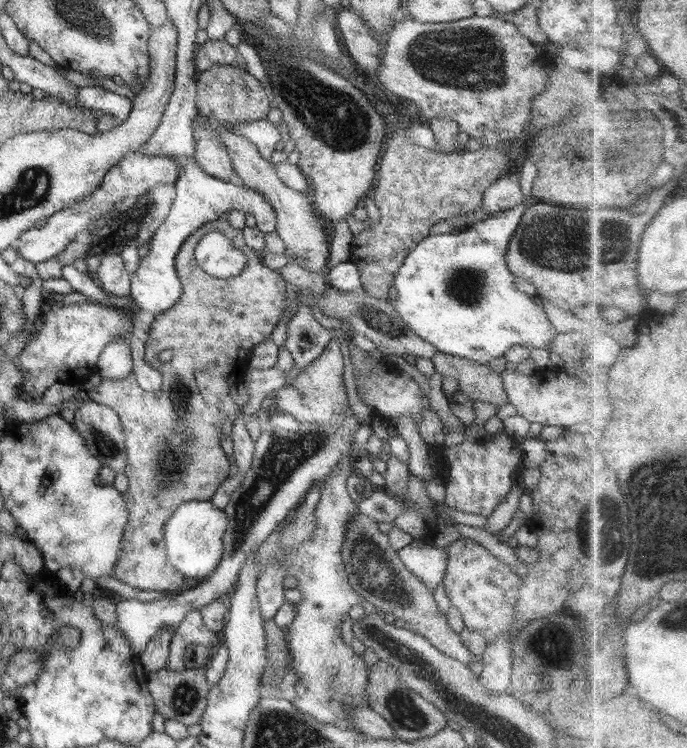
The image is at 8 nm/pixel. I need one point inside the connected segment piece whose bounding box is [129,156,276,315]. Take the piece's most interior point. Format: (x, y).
(200, 198)

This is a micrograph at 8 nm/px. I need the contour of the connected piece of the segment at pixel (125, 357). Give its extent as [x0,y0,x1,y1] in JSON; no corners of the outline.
[95,336,133,379]

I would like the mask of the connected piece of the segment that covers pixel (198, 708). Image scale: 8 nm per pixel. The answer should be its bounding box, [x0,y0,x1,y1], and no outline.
[147,666,210,727]

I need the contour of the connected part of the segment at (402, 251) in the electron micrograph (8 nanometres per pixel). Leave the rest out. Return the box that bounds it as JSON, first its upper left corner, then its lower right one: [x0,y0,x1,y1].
[349,126,510,300]

